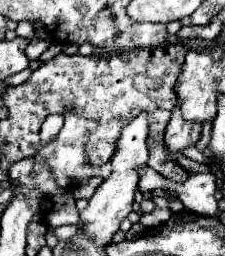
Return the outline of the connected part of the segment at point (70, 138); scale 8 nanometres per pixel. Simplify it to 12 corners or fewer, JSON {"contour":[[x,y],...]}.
{"contour":[[64,110],[56,140],[36,152],[64,190],[92,178],[86,142],[98,122]]}

